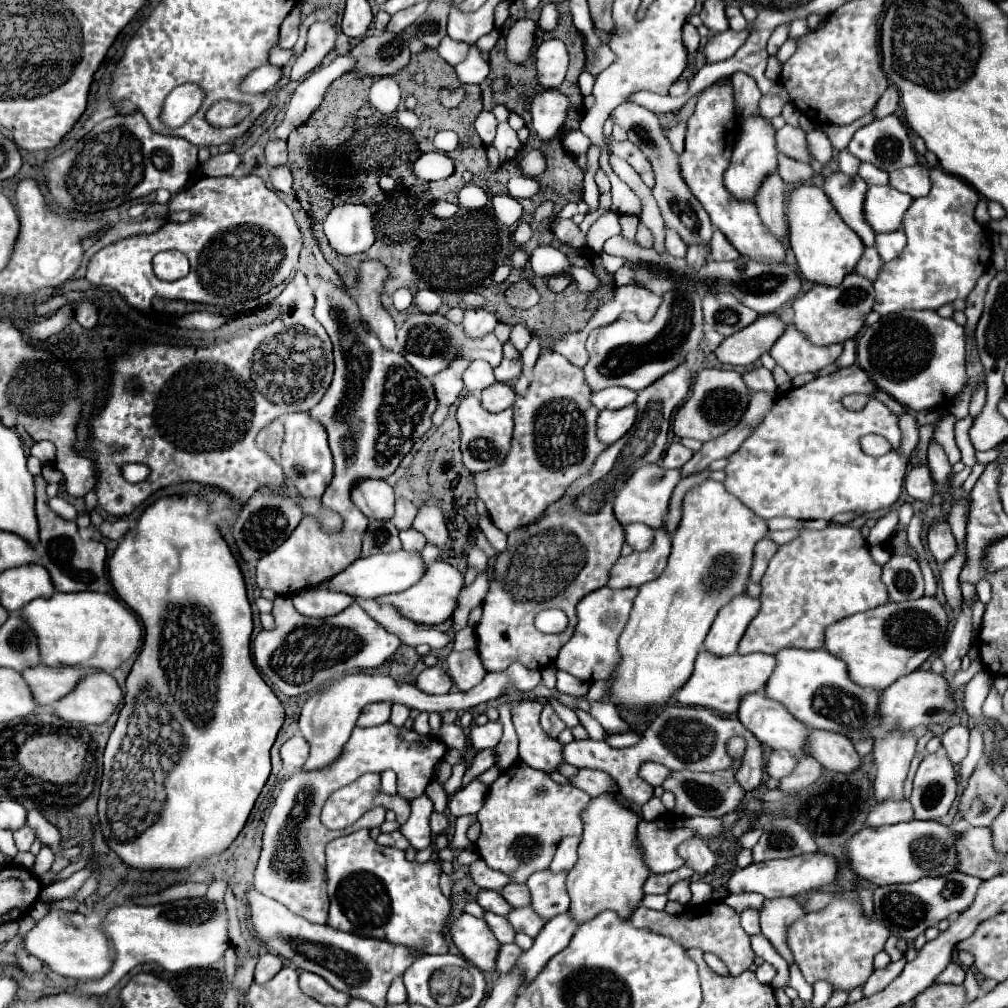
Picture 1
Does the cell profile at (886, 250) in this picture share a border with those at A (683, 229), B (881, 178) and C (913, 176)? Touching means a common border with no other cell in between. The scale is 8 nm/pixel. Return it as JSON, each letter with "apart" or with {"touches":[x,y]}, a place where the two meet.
{"A":"apart","B":"apart","C":"apart"}

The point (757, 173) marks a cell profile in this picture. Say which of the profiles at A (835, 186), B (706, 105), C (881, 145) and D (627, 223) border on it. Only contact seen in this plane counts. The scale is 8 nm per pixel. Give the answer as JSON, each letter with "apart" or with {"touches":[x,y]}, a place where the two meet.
{"A":"apart","B":{"touches":[726,187]},"C":"apart","D":"apart"}

